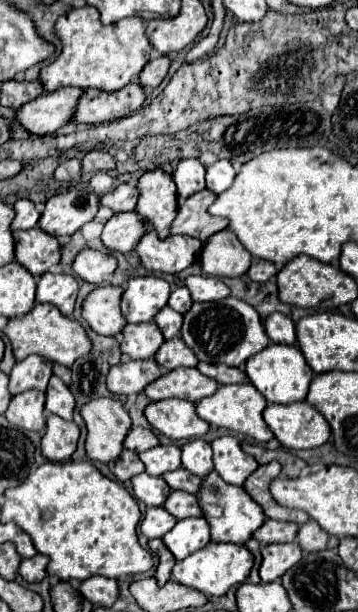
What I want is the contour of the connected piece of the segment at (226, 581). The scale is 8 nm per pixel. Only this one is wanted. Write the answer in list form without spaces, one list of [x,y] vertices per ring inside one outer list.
[[[210,542],[198,552],[190,554],[188,558],[176,562],[172,568],[172,580],[188,588],[200,590],[204,596],[224,596],[234,584],[242,584],[248,578],[252,566],[254,566],[254,556],[248,552],[246,546]]]

